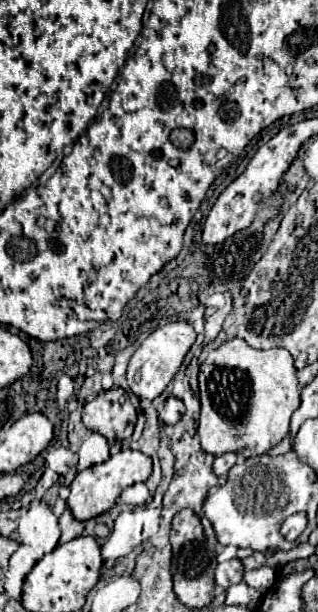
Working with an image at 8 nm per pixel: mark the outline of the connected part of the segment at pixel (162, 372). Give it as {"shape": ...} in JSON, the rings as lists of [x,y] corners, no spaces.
{"shape":[[[179,319],[173,323],[167,323],[165,327],[155,329],[133,353],[131,361],[129,361],[129,369],[127,369],[127,383],[131,387],[131,391],[139,397],[139,399],[147,399],[153,401],[155,397],[159,397],[165,387],[171,383],[171,379],[175,377],[175,373],[179,371],[187,351],[191,349],[191,345],[195,343],[195,331],[193,327]]]}

